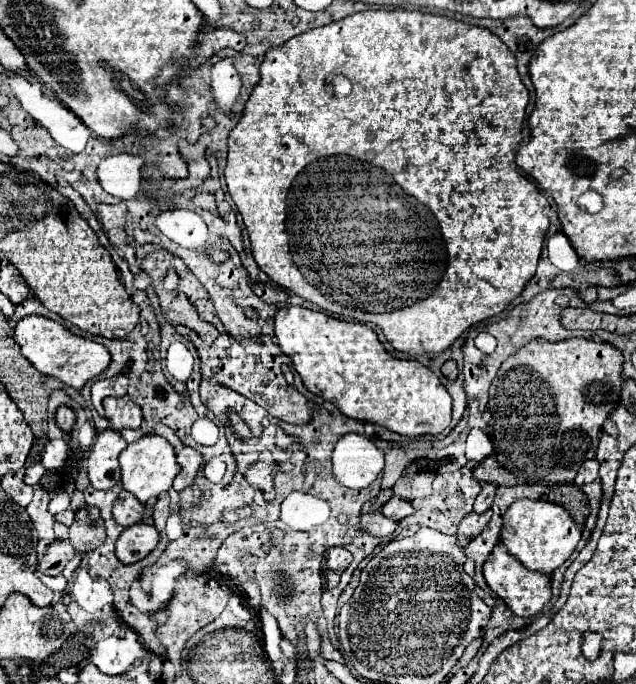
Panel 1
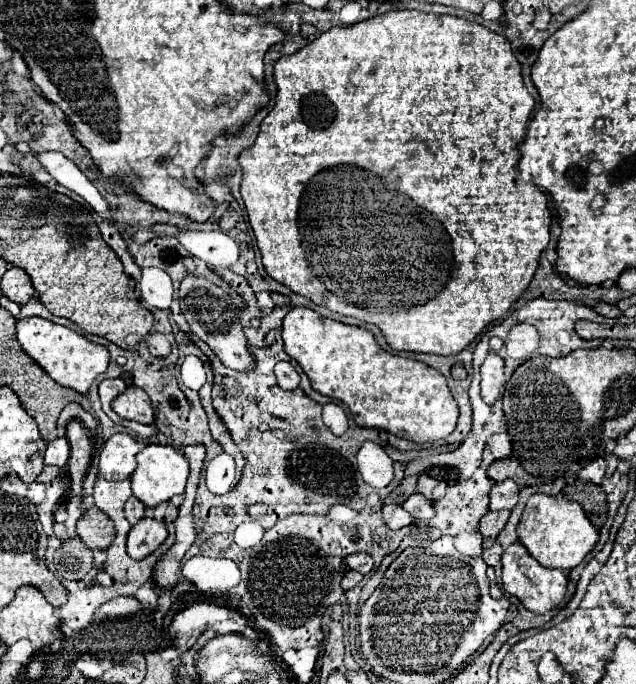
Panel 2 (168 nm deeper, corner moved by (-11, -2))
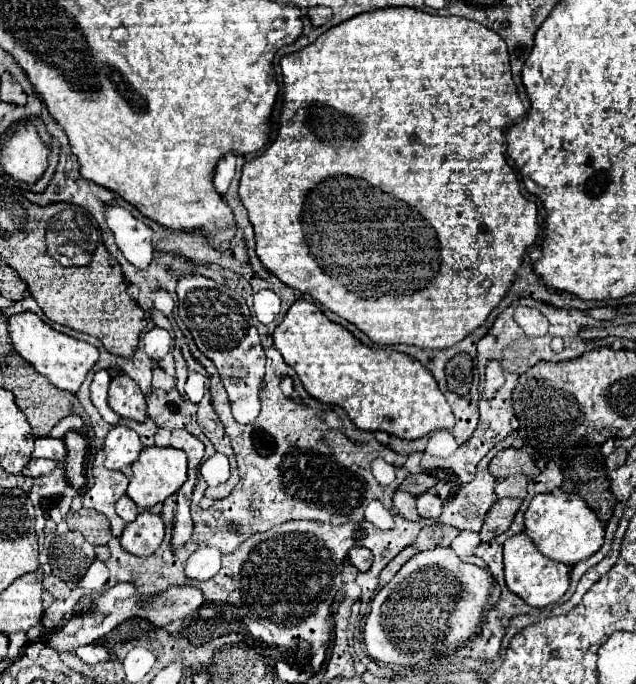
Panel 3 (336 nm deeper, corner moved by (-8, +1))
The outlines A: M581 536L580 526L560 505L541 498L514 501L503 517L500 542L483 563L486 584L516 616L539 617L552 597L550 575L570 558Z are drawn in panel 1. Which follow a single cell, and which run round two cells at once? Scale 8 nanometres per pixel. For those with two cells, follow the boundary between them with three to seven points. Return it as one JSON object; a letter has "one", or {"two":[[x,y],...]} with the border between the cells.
{"A":{"two":[[500,542],[509,553],[527,568],[537,570],[549,576]]}}

